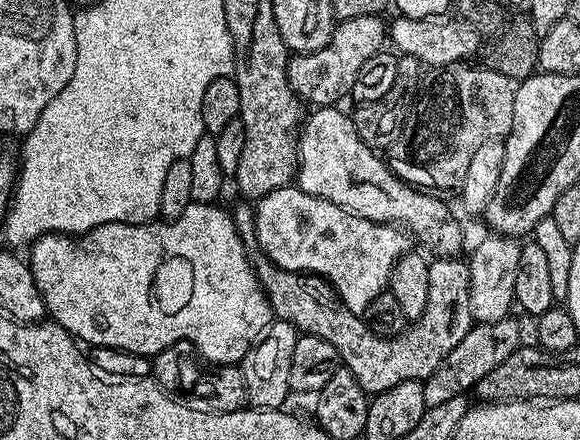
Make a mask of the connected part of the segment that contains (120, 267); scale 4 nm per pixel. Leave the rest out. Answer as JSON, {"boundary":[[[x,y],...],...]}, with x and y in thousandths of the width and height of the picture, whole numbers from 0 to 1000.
{"boundary":[[[329,459],[316,484],[293,502],[262,502],[259,507],[190,507],[164,516],[147,534],[121,539],[116,534],[74,534],[52,555],[53,589],[50,605],[57,620],[57,639],[64,639],[64,657],[71,666],[74,689],[81,698],[81,716],[103,743],[110,743],[138,782],[152,791],[186,789],[188,793],[216,793],[222,802],[266,811],[286,789],[303,786],[307,770],[324,770],[359,825],[410,827],[422,811],[422,802],[440,782],[440,773],[460,750],[471,732],[467,689],[447,650],[426,575],[419,575],[421,559],[410,539],[410,518],[403,500],[384,484],[371,461]]]}

